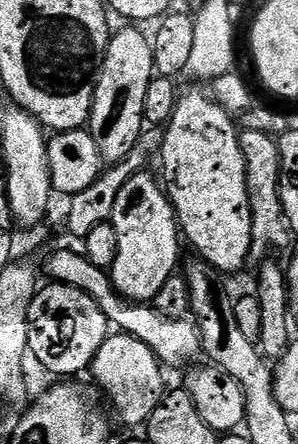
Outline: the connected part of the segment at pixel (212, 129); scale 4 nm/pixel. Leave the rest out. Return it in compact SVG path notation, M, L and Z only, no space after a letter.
M188 92L185 96L183 93L177 99L172 119L163 129L162 180L183 239L196 247L195 255L199 259L213 264L217 272L229 274L248 264L254 204L248 195L237 121L233 113L204 92Z

